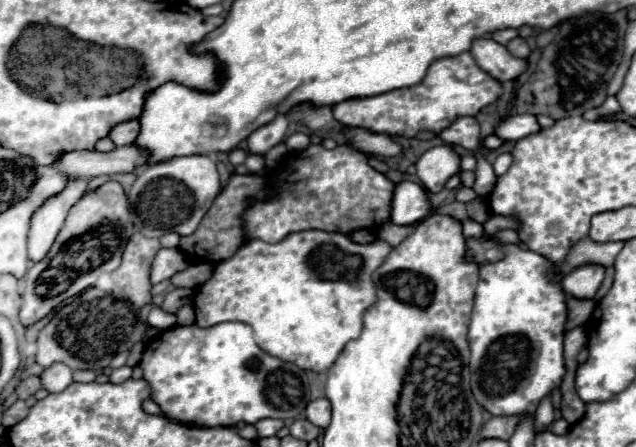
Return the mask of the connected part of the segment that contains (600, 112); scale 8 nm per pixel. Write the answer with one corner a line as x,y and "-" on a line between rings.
608,96
600,106
592,108
592,110
586,110
584,118
586,120
600,120
600,118
610,118
610,116
614,116
618,112
620,112
620,104
616,102
614,96

